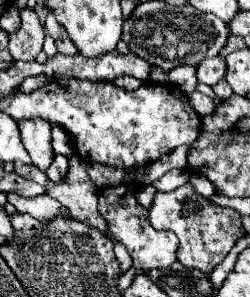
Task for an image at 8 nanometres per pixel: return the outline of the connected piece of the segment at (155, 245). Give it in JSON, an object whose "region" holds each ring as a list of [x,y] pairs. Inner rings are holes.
{"region":[[[110,188],[110,190],[102,190],[102,194],[98,196],[98,208],[100,214],[104,216],[104,220],[110,226],[110,234],[120,240],[126,250],[132,256],[134,268],[138,272],[148,272],[152,268],[168,268],[176,262],[176,248],[178,248],[178,240],[174,232],[164,232],[164,230],[154,230],[148,222],[148,210],[142,208],[134,194],[130,194],[132,188]]]}

